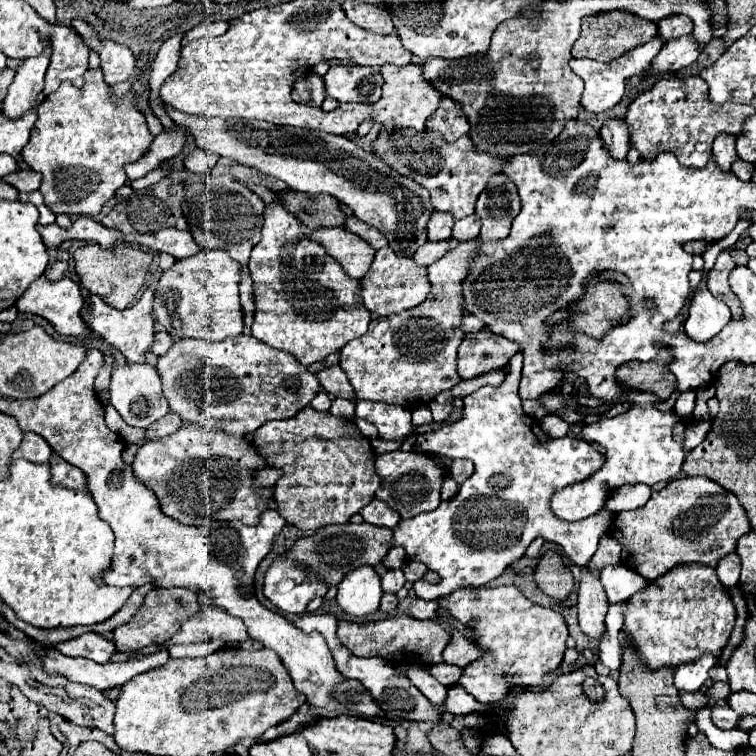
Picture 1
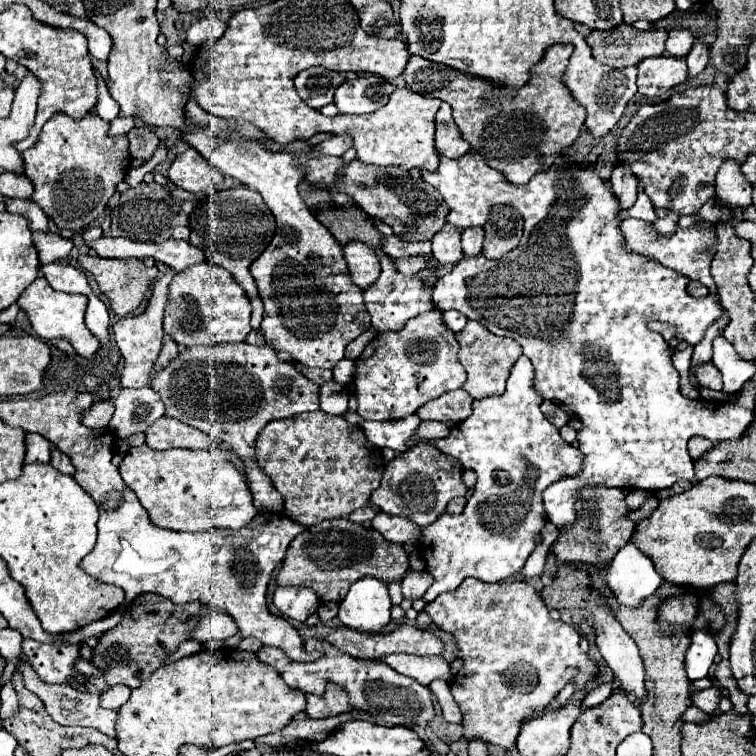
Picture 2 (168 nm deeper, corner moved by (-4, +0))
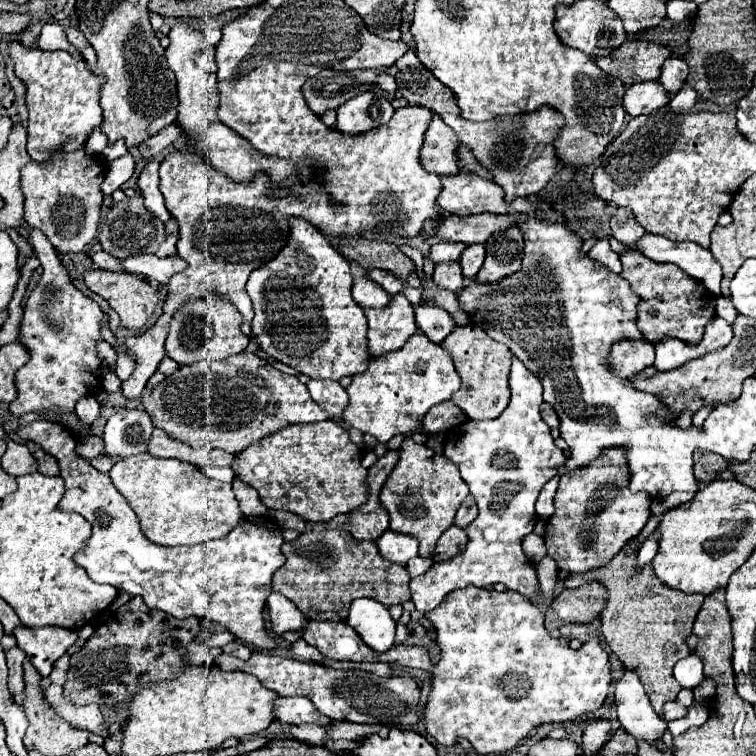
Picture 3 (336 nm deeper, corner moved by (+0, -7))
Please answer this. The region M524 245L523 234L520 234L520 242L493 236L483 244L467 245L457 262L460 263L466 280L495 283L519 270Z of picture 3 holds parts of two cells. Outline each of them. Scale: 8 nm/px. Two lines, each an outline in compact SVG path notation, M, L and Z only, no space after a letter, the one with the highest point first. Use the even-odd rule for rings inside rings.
M520 234L520 242L493 236L483 245L485 260L476 273L477 282L495 283L505 276L517 272L521 267L525 245L523 234Z
M474 243L467 245L459 256L458 263L462 267L462 274L466 280L475 279L485 260L485 248L483 244Z

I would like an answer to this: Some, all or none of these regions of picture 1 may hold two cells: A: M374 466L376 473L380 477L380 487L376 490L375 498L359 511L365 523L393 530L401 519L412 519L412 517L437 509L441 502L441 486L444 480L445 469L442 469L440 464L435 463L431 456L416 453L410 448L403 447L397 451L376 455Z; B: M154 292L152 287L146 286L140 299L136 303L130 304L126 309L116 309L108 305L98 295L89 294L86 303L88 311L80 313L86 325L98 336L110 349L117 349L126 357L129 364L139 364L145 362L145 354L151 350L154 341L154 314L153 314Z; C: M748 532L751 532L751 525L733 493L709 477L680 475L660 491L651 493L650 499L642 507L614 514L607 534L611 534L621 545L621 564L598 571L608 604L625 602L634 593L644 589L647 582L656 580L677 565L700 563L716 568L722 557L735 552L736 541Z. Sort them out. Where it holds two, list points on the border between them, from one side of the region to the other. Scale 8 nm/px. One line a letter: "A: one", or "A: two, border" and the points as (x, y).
A: two, border (374, 498), (379, 498), (385, 502), (401, 518)
B: one
C: two, border (621, 564), (634, 569), (647, 581)

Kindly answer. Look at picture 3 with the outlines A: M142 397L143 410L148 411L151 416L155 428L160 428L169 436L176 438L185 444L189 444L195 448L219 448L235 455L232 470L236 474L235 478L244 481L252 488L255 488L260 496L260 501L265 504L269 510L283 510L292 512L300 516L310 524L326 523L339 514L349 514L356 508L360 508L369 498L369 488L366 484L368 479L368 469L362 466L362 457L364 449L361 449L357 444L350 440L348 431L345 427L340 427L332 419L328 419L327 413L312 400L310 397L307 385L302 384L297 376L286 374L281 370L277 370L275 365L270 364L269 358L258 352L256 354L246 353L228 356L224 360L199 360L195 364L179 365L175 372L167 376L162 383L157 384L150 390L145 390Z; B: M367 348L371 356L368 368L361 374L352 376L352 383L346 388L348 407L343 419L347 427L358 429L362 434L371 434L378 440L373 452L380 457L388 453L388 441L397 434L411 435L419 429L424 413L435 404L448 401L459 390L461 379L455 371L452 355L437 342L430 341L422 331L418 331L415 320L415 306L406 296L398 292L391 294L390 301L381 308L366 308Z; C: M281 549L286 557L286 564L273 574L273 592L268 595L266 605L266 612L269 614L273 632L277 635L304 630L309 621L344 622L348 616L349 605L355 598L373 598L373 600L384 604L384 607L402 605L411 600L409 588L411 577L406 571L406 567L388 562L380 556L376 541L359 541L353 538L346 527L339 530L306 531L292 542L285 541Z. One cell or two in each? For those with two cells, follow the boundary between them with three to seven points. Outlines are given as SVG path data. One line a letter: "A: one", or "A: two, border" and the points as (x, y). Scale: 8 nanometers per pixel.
A: two, border (327, 419), (306, 423), (289, 423), (251, 443), (235, 455)
B: two, border (417, 331), (399, 348), (371, 357)
C: two, border (273, 591), (277, 591), (287, 597), (306, 616), (308, 621)

